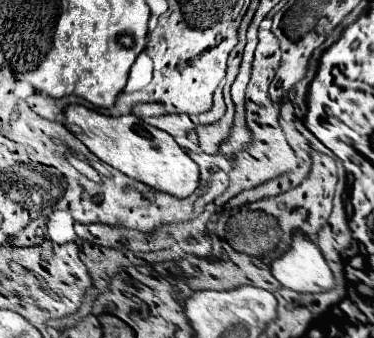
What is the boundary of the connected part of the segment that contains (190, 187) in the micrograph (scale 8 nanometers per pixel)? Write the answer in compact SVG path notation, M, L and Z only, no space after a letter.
M69 105L65 109L65 127L101 161L157 191L165 191L175 197L189 197L199 185L197 163L175 143L175 139L133 113L109 117L83 105Z

